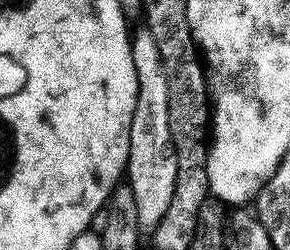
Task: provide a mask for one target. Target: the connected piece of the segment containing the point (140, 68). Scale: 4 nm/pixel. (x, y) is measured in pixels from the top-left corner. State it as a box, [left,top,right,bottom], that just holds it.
[124,31,176,229]

